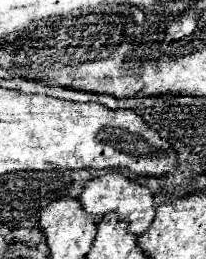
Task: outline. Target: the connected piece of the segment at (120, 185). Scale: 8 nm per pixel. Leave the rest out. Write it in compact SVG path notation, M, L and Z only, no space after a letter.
M107 172L101 176L95 176L93 180L89 180L83 188L81 194L81 202L83 202L83 210L97 216L95 220L101 220L107 212L117 212L121 220L129 222L129 232L133 232L135 236L143 234L153 218L155 218L155 206L153 206L153 192L147 186L141 186L137 182L133 182L131 178L127 178L123 172Z

